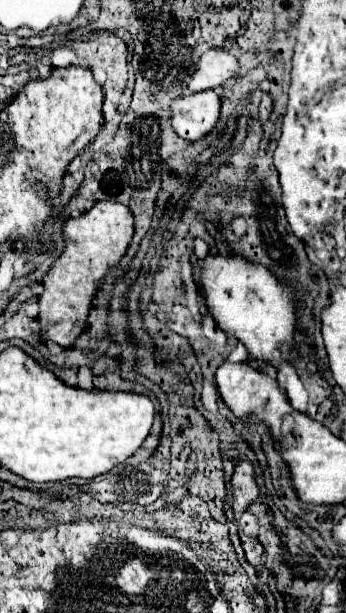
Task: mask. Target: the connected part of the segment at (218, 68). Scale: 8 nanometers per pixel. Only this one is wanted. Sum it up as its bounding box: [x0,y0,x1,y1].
[188,49,240,91]

